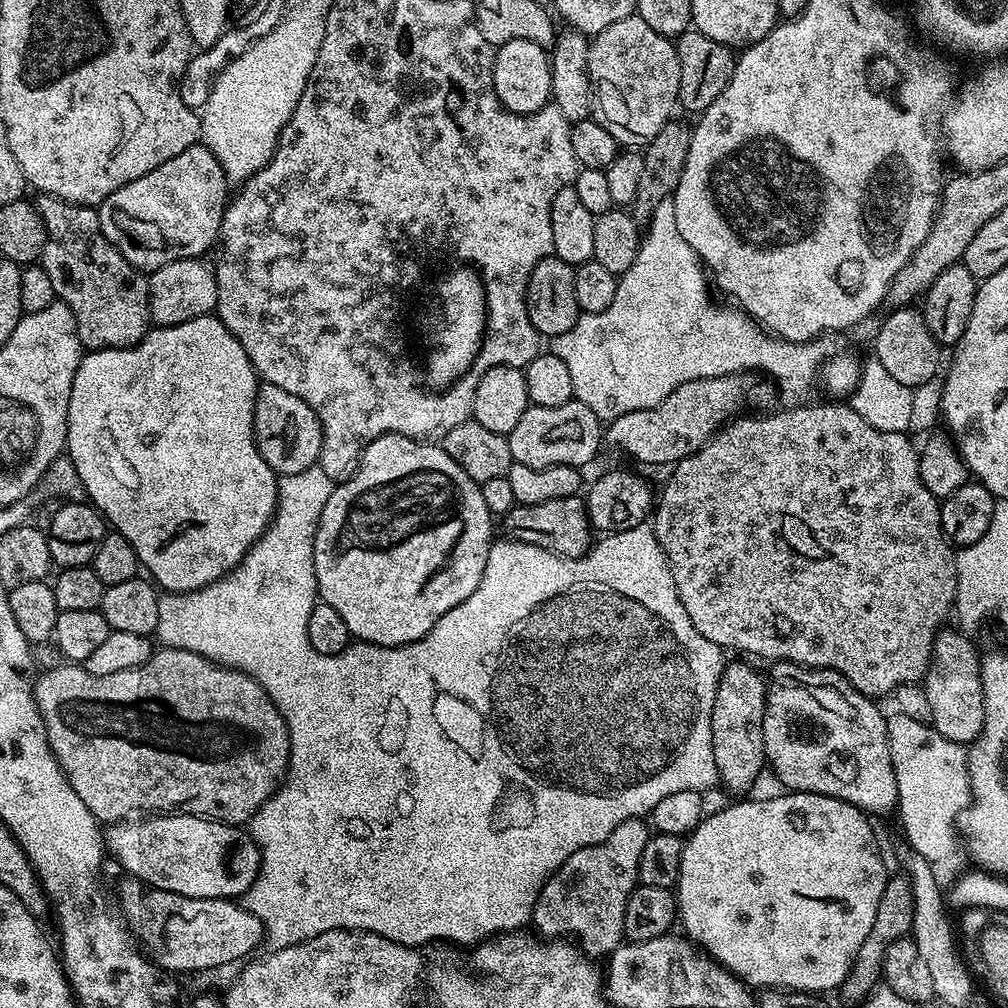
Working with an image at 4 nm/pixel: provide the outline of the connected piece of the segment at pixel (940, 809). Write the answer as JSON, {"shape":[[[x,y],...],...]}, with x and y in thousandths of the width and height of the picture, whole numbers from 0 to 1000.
{"shape":[[[889,704],[886,705],[886,710],[880,711],[881,716],[881,734],[885,738],[885,759],[887,760],[887,772],[891,776],[891,792],[889,793],[888,805],[893,806],[893,821],[897,824],[897,829],[900,840],[906,841],[911,847],[915,847],[920,853],[926,855],[932,855],[937,853],[944,844],[948,841],[948,833],[950,837],[950,814],[952,813],[953,806],[964,797],[964,781],[962,780],[962,772],[960,771],[960,742],[955,738],[947,738],[942,736],[938,732],[935,732],[935,728],[931,728],[929,723],[916,718],[910,714],[904,714],[898,706]]]}

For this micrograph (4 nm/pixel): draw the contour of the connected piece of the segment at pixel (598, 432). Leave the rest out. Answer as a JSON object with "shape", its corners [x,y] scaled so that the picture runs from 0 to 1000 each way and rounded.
{"shape":[[[568,396],[562,403],[527,402],[514,415],[514,423],[503,432],[509,457],[518,462],[565,462],[578,465],[597,444],[597,417],[577,398]]]}

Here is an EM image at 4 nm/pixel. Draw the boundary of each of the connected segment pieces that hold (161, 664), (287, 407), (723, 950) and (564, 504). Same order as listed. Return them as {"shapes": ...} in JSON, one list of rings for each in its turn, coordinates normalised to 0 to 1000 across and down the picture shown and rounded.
{"shapes":[[[[160,642],[152,646],[149,654],[133,665],[117,665],[117,669],[89,669],[75,657],[65,657],[52,665],[43,665],[35,672],[32,688],[40,705],[42,716],[46,720],[48,735],[52,747],[56,749],[58,760],[65,768],[73,788],[81,792],[85,804],[93,808],[100,818],[110,819],[122,815],[136,808],[182,808],[184,810],[200,810],[204,813],[215,813],[218,817],[242,819],[250,813],[259,800],[271,790],[278,781],[282,767],[286,764],[286,721],[272,696],[264,688],[255,675],[238,667],[234,663],[224,663],[205,655],[195,647]]],[[[259,380],[254,390],[252,423],[256,450],[264,454],[275,473],[300,470],[300,466],[314,463],[319,446],[319,423],[315,411],[292,391],[284,391],[280,383]]],[[[783,785],[782,790],[766,790],[763,794],[742,794],[746,792],[734,792],[731,798],[726,798],[723,802],[718,802],[715,806],[699,809],[694,818],[679,833],[679,842],[677,843],[677,855],[675,856],[675,866],[671,872],[671,880],[669,888],[671,891],[671,904],[673,906],[673,917],[677,922],[678,928],[689,939],[697,942],[701,947],[705,948],[710,955],[715,956],[718,961],[726,965],[731,972],[741,976],[746,982],[785,982],[788,984],[800,984],[803,986],[821,986],[817,984],[825,984],[836,977],[837,972],[845,964],[845,957],[849,955],[849,947],[855,942],[855,935],[859,935],[859,931],[863,927],[863,923],[867,919],[867,911],[871,907],[871,895],[875,892],[875,883],[879,883],[879,875],[883,871],[883,864],[877,858],[877,853],[872,849],[873,841],[869,838],[869,829],[865,826],[865,817],[860,809],[854,806],[852,802],[848,802],[843,796],[835,796],[831,792],[823,792],[815,788],[808,788],[807,786],[787,786]]],[[[574,491],[565,494],[549,494],[547,498],[517,500],[499,513],[498,520],[505,533],[526,542],[538,542],[538,546],[551,552],[579,552],[589,539],[589,525],[583,516],[582,499]]]]}

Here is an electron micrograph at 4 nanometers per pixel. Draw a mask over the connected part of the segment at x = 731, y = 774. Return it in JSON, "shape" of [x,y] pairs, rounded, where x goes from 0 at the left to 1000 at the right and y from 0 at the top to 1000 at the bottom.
{"shape":[[[726,653],[714,667],[708,688],[708,704],[704,708],[704,728],[708,740],[708,760],[714,765],[714,778],[730,788],[742,788],[746,777],[760,762],[756,716],[762,695],[762,675],[738,653]]]}

